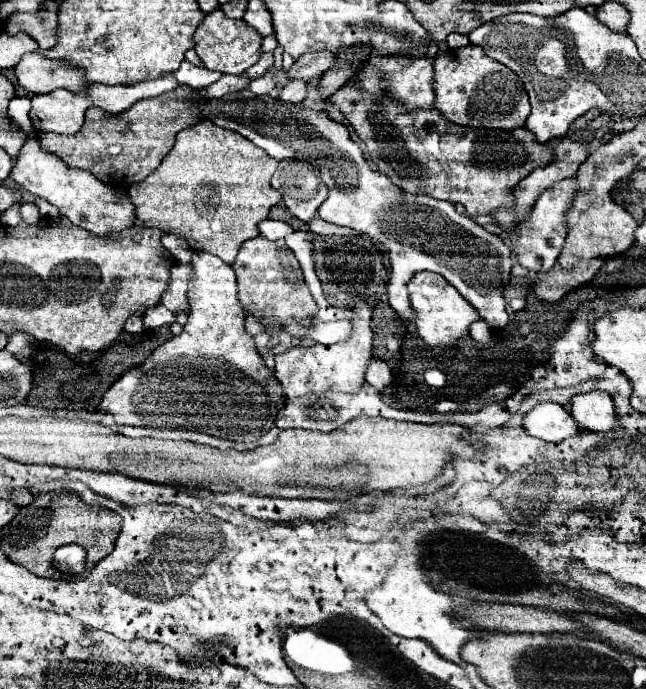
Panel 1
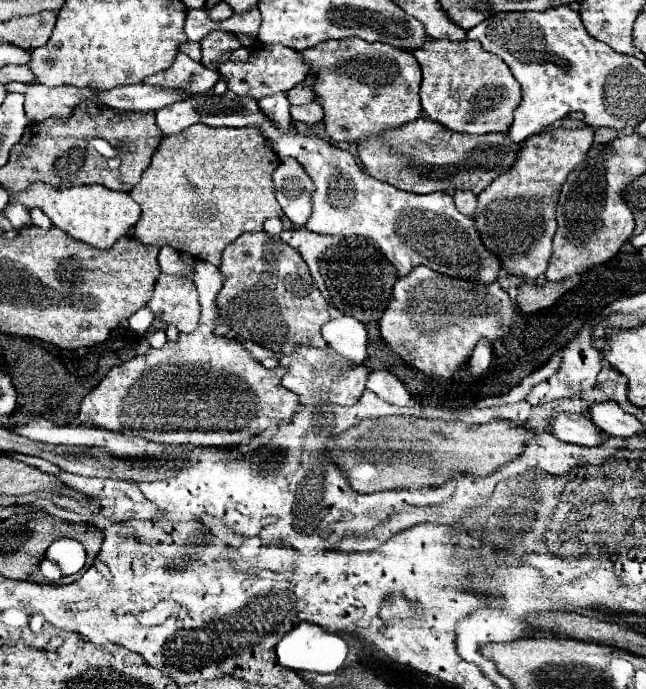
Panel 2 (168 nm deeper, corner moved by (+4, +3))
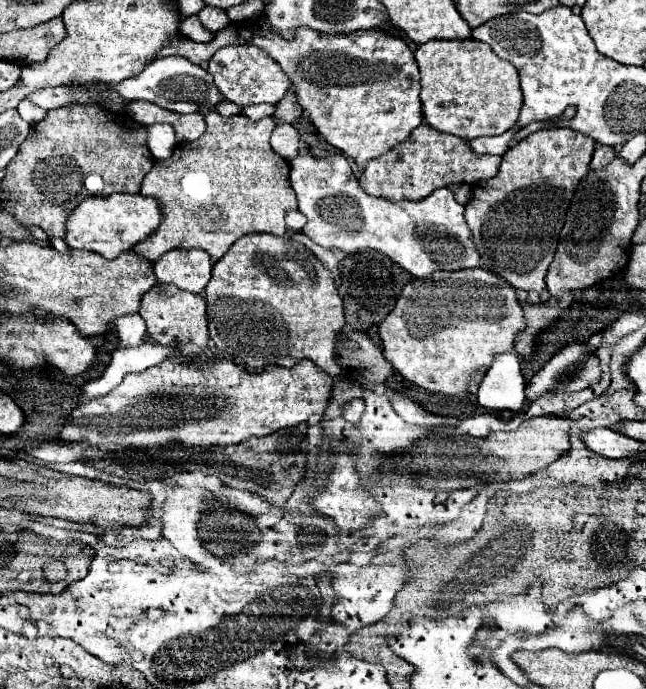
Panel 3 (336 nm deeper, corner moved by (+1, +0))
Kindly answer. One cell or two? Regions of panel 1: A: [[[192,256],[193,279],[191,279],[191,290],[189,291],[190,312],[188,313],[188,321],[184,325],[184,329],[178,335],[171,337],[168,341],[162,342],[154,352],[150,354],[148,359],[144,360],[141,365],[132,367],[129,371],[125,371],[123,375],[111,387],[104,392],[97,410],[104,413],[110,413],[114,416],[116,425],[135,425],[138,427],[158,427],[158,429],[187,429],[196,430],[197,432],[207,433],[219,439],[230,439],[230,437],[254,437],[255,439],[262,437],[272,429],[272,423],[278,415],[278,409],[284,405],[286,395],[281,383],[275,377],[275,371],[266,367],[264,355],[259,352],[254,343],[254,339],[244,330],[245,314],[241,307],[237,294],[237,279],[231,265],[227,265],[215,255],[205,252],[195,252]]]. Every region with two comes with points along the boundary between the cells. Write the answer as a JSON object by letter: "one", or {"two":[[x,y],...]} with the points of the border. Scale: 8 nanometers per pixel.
{"A":"one"}

